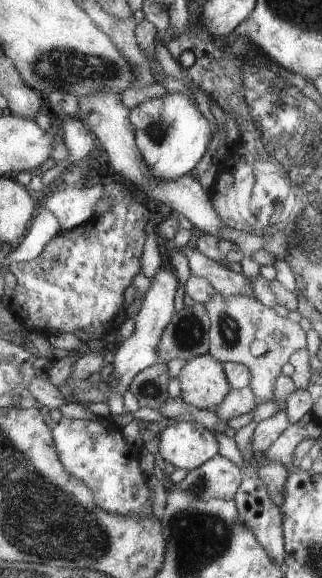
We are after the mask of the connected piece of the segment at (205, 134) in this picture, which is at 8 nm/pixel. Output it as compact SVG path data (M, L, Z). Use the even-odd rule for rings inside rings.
M167 92L162 98L146 99L131 109L130 120L135 129L135 142L149 166L149 170L153 176L157 178L165 178L175 180L190 173L193 168L197 168L197 164L203 160L203 156L209 152L209 146L213 142L215 130L211 120L207 120L205 114L201 114L201 108L195 104L195 100L189 94L181 94L181 92Z

